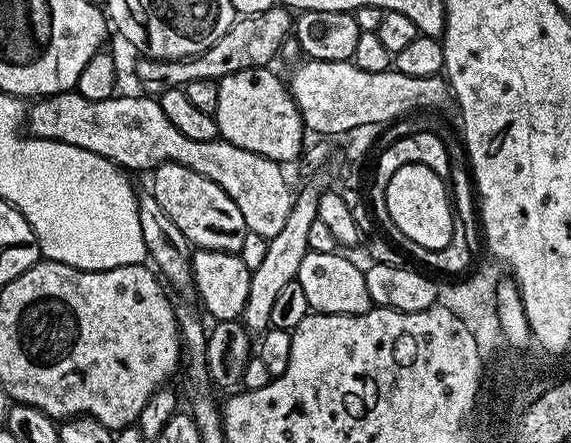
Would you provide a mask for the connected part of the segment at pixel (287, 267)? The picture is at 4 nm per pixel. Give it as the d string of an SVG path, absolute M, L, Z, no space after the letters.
M304 189L300 194L298 192L295 194L290 215L286 215L286 224L282 226L282 231L278 231L278 235L268 238L266 255L262 259L262 264L252 270L250 295L246 295L246 307L242 320L253 334L259 335L269 328L272 304L276 302L282 287L296 280L298 267L302 267L302 259L306 259L310 251L308 248L310 227L317 221L319 199L320 193L317 190Z

